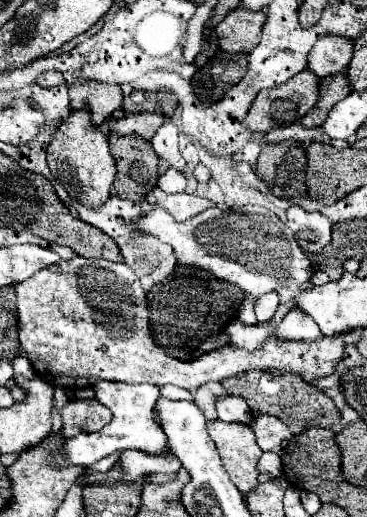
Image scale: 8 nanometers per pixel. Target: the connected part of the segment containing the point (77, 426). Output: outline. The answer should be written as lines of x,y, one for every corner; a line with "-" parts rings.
73,400
63,410
63,436
73,438
79,432
97,432
111,422
111,412
107,406
91,400

